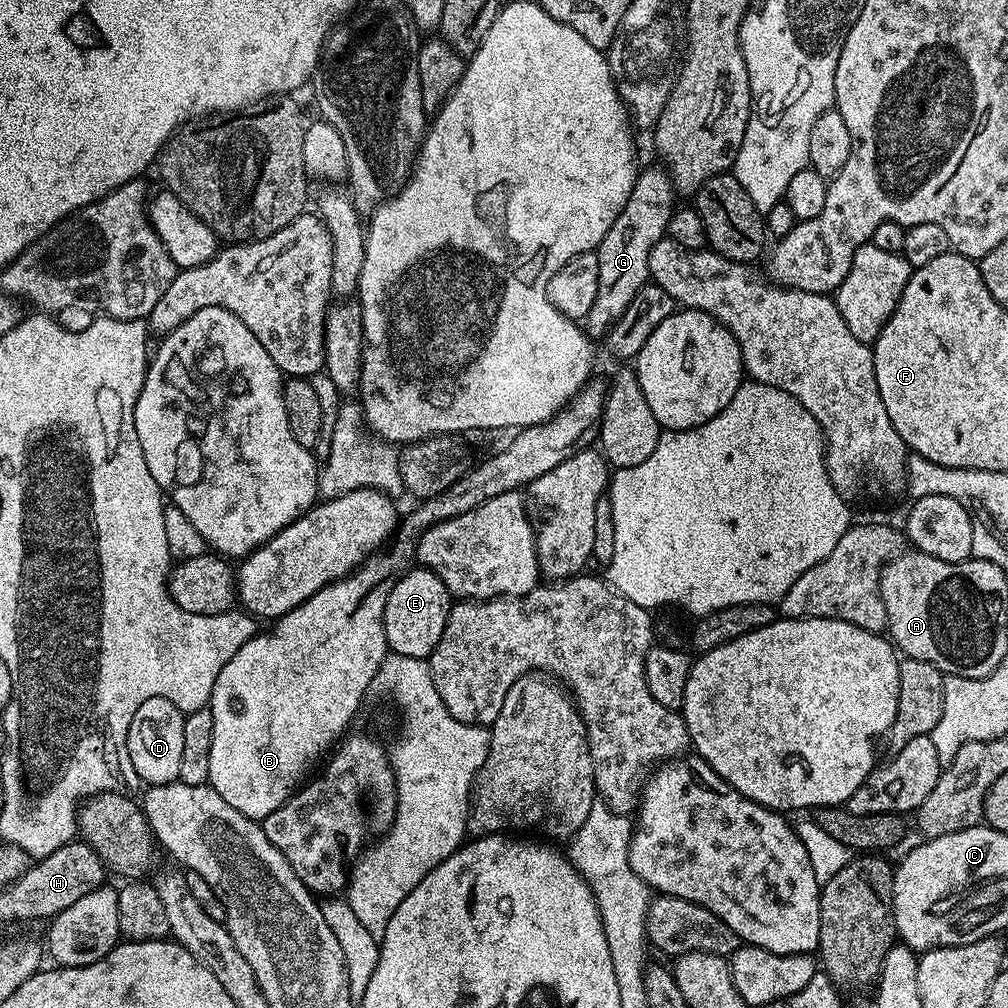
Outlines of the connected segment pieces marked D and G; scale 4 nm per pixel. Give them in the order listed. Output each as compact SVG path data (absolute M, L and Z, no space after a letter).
M149 698L147 702L142 702L134 714L134 722L130 722L130 734L128 735L128 753L132 769L136 771L137 777L141 781L145 780L145 785L170 784L179 781L178 766L182 763L182 726L184 725L185 713L174 706L166 698Z
M652 166L645 172L643 169L637 175L622 214L614 218L614 226L610 226L606 238L602 238L600 247L595 251L599 260L598 292L586 320L596 328L611 329L619 316L626 314L626 306L634 302L634 294L649 283L648 251L667 237L668 223L673 214L668 209L668 188L671 184L666 184L664 175L662 166Z

